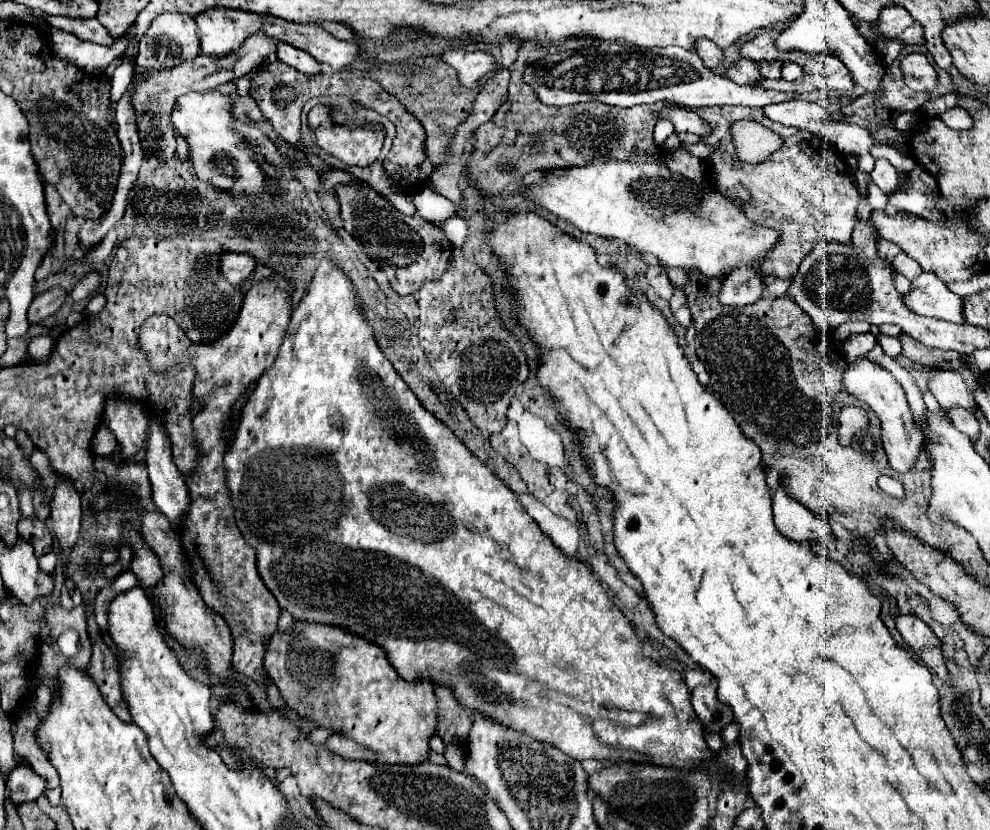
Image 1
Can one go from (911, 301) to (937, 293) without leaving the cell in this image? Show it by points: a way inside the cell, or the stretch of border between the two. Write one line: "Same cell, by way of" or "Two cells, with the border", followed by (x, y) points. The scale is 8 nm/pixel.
Same cell, by way of (935, 297)

